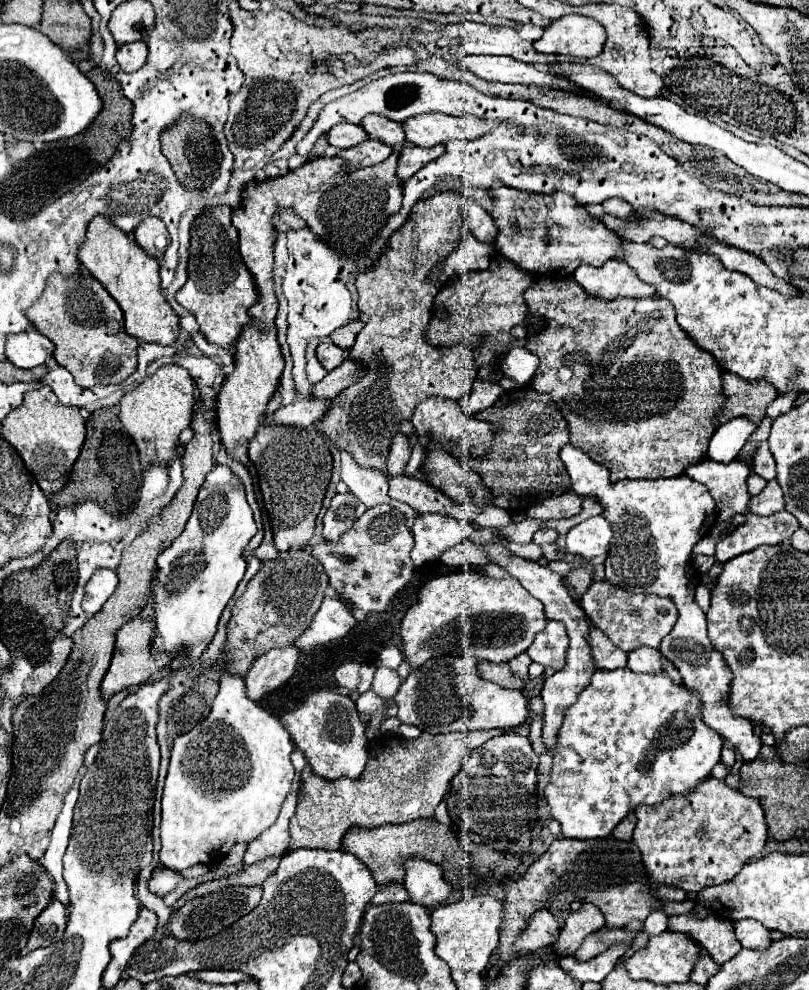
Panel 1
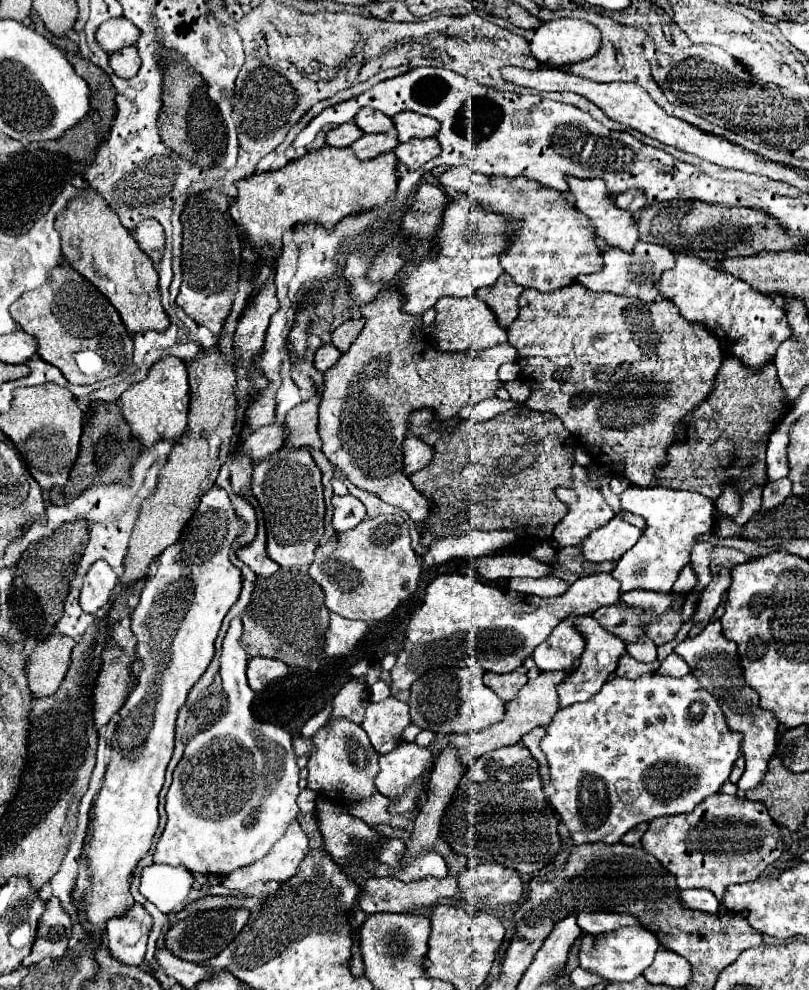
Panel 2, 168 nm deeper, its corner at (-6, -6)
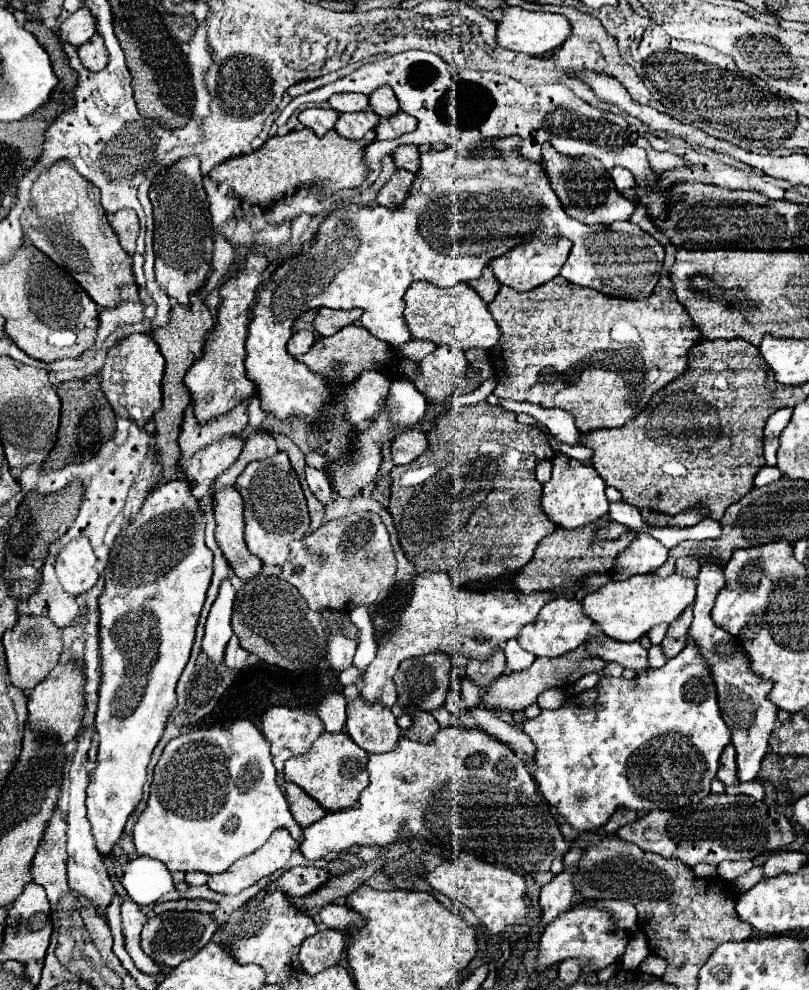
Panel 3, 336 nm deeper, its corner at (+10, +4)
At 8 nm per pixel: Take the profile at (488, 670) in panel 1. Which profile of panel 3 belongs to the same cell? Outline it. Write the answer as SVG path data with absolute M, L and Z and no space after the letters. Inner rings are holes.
M496 648L488 660L470 660L466 666L466 676L478 686L490 686L506 668L504 650Z

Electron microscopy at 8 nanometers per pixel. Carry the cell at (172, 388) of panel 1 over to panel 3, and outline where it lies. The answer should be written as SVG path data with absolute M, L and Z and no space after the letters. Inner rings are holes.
M130 334L122 338L116 346L108 350L106 362L100 370L102 374L102 392L116 416L128 418L138 426L144 426L152 414L162 404L160 378L164 376L164 356L160 354L156 342L150 334Z

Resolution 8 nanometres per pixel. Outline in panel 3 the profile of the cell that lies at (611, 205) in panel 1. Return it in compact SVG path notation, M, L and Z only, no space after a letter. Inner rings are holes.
M616 166L612 170L612 178L614 178L614 184L616 188L620 190L620 194L630 194L632 192L632 184L634 184L634 176L630 170L622 168L622 166Z

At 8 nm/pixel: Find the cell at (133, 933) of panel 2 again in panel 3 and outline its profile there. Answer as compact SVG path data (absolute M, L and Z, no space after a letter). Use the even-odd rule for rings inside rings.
M82 728L76 736L76 750L74 750L74 760L72 760L72 768L70 768L70 802L68 802L68 882L70 888L88 896L88 900L94 902L96 910L100 916L104 916L106 906L110 904L110 900L114 898L114 886L110 882L110 876L106 872L106 866L102 862L102 856L96 850L92 832L90 832L90 822L86 818L86 786L88 786L88 770L86 770L86 762L88 762L88 750L90 750L90 742L92 742L92 728Z

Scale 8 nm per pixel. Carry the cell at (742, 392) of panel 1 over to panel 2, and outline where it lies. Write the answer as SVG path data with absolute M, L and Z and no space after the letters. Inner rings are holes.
M724 358L714 392L694 412L684 418L688 440L676 440L668 448L666 466L656 470L656 484L676 490L700 492L712 500L720 496L726 482L738 480L738 492L744 494L752 486L764 484L764 448L766 432L776 414L784 406L784 390L776 376L776 366L768 364L764 370L744 370L736 358Z

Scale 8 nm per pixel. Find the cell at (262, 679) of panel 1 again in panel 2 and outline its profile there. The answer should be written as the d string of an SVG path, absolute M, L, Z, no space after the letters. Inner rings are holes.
M252 658L248 662L248 684L250 688L260 694L270 684L288 678L288 664L276 658Z

